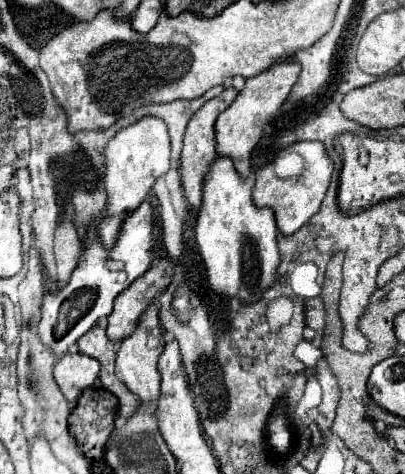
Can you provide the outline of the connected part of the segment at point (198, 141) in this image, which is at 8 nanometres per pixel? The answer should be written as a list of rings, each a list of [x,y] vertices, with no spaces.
[[[226,88],[220,96],[216,96],[214,100],[208,100],[188,122],[186,126],[186,134],[184,134],[184,148],[182,148],[182,166],[180,166],[180,172],[182,172],[182,186],[184,186],[184,194],[194,210],[194,214],[198,214],[200,210],[200,204],[202,204],[202,184],[210,172],[210,164],[214,162],[216,158],[216,140],[214,140],[214,122],[218,118],[220,112],[224,112],[230,102],[234,102],[236,98],[236,90],[234,88]]]

